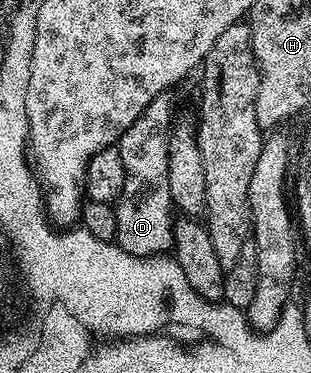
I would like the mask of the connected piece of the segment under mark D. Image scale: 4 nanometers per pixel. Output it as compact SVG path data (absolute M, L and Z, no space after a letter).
M159 119L137 121L119 138L121 162L125 164L125 185L113 206L117 213L117 233L114 242L125 253L137 257L163 255L172 250L169 228L177 215L169 193L169 145L163 147L163 123Z

